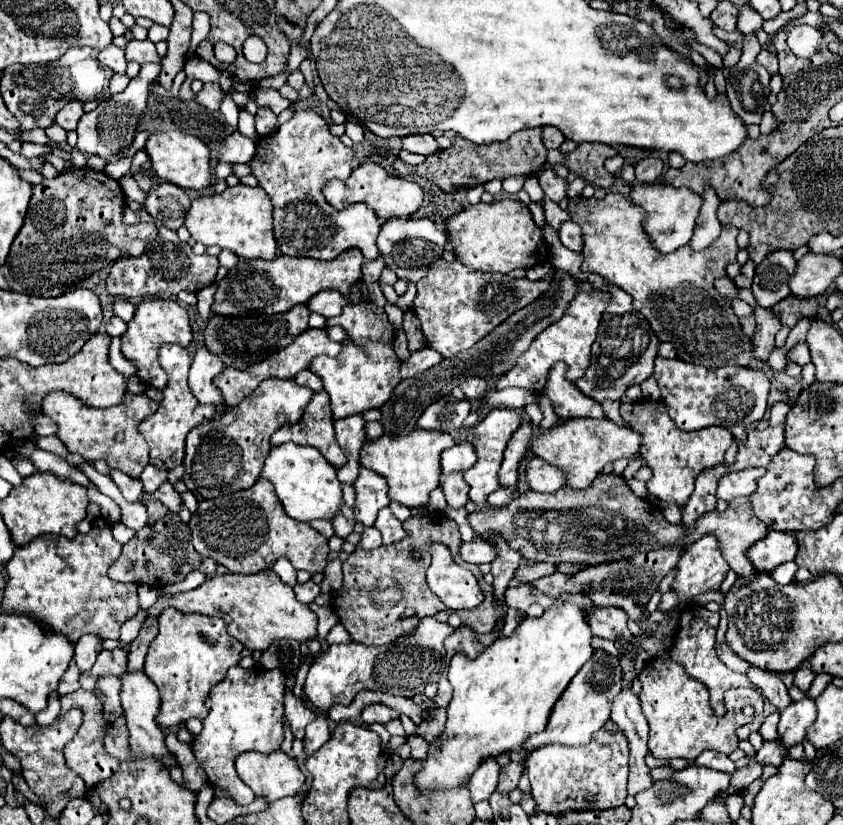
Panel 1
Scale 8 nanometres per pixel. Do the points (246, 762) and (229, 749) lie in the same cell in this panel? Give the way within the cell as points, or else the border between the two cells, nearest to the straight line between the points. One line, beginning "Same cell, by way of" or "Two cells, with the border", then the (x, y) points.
Two cells, with the border (256, 796), (253, 790), (248, 785), (245, 785), (237, 775), (235, 767), (237, 757), (247, 751), (271, 754), (280, 750)

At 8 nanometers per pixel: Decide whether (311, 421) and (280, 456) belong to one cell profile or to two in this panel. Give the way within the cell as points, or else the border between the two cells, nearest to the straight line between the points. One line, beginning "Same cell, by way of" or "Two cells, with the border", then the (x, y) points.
Two cells, with the border (272, 446), (279, 446), (284, 442), (310, 445), (318, 449), (333, 467), (338, 468)

